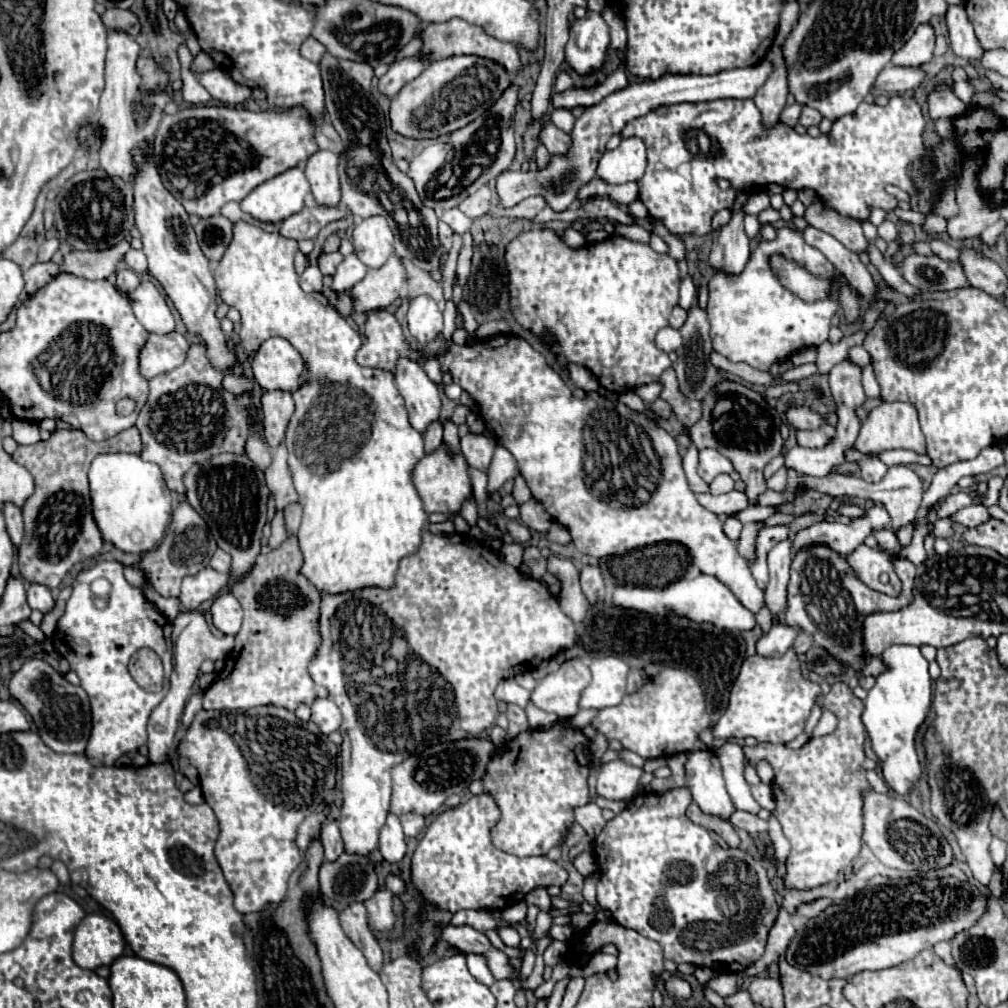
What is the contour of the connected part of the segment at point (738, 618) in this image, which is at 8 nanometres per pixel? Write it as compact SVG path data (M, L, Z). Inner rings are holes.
M699 575L695 579L679 579L665 589L645 589L645 587L615 587L613 605L625 609L637 609L651 615L683 615L697 623L713 623L715 627L727 631L749 631L755 627L755 615L739 603L727 585L711 575Z

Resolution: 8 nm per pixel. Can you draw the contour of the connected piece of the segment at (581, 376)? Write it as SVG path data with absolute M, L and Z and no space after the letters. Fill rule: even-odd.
M567 363L567 371L569 371L569 377L571 381L581 387L583 391L597 391L599 383L597 379L591 375L591 371L587 371L587 367L581 367L577 363Z

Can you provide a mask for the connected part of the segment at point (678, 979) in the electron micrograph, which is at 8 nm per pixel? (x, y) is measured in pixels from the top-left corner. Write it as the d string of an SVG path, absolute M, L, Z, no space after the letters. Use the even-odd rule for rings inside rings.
M673 975L669 981L665 981L665 991L673 999L689 999L693 995L691 983L681 975Z

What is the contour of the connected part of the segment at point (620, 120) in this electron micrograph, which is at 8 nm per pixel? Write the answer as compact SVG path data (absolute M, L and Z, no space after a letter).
M763 61L755 67L745 69L731 69L721 71L717 75L663 75L657 81L643 81L643 83L631 83L629 87L607 95L601 103L589 107L583 111L583 115L577 119L573 129L573 147L565 157L553 155L551 165L547 169L537 171L505 171L497 179L497 193L503 207L515 207L515 199L525 199L531 195L543 195L549 203L549 207L557 213L565 211L575 195L577 189L585 183L589 183L595 177L597 163L601 155L605 153L605 145L611 135L619 135L623 127L629 123L629 119L637 119L641 115L647 115L649 111L661 107L661 105L675 105L675 103L695 103L695 101L711 101L711 99L749 99L757 93L757 89L765 83L765 79L771 73L771 63Z

